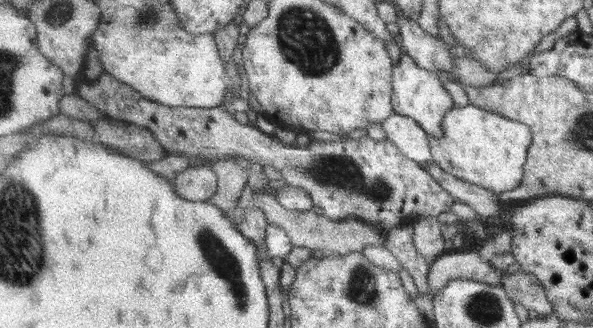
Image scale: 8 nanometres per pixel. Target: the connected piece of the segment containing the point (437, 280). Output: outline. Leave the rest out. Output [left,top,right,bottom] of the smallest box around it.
[426,251,503,297]

